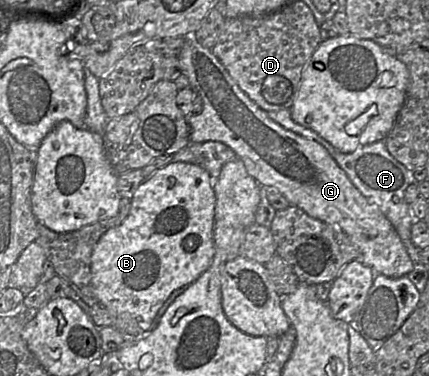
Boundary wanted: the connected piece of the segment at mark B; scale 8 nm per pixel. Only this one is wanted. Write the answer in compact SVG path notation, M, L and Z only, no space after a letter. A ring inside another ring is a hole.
M171 162L145 178L131 198L126 219L101 236L91 257L91 283L98 303L113 316L128 314L138 323L151 324L174 290L194 283L208 269L215 254L213 181L198 164Z

